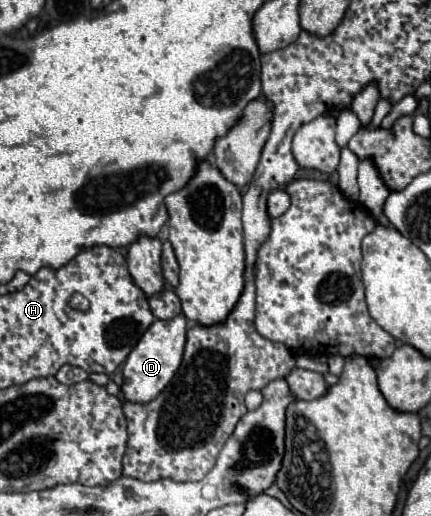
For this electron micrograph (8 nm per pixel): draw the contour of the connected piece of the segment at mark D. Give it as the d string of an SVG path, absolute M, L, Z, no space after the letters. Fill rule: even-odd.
M178 314L172 320L154 320L150 328L142 334L138 344L132 348L128 354L122 374L124 374L124 384L122 384L122 394L128 402L150 402L154 400L166 384L174 378L182 354L184 354L184 344L186 344L186 318L184 314Z

